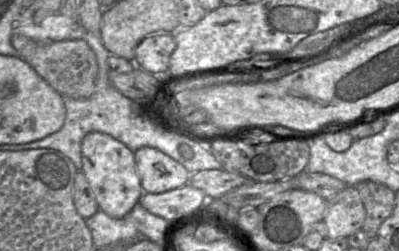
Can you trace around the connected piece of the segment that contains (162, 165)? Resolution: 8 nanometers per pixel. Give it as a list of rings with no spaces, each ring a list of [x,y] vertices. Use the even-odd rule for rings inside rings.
[[[139,148],[134,152],[134,160],[144,193],[159,194],[189,182],[186,168],[156,148]]]

